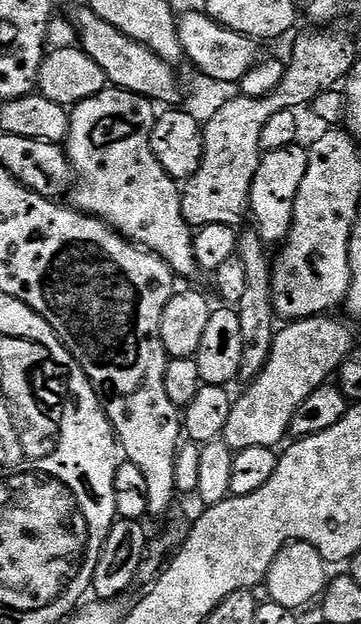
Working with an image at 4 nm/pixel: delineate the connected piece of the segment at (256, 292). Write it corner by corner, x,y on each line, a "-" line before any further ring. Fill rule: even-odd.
254,229
243,230
237,238
237,254
246,266
246,290
236,305
241,320
242,367
239,380
250,383
264,369
273,347
276,334
275,309
272,301
272,271
269,257
266,257
266,245

